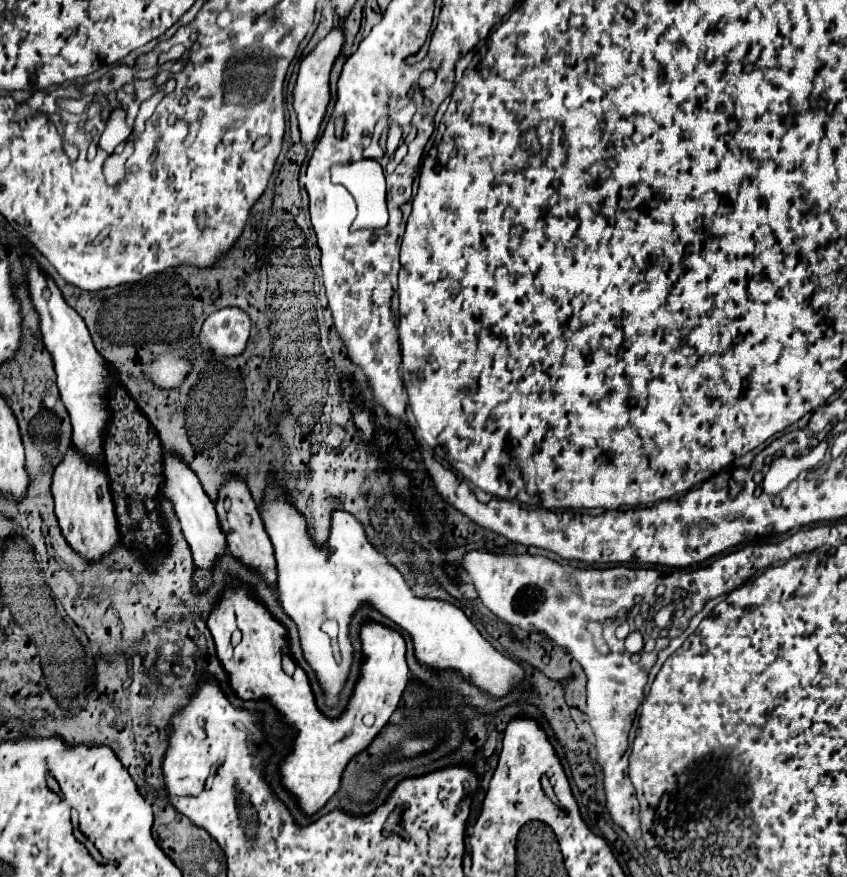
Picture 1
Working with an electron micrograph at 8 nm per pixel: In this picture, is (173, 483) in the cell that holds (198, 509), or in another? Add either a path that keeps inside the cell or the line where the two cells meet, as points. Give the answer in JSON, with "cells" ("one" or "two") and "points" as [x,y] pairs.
{"cells":"one","points":[[177,492]]}

